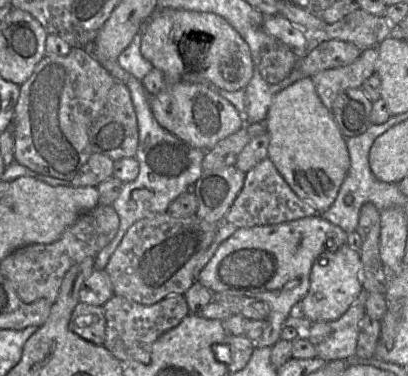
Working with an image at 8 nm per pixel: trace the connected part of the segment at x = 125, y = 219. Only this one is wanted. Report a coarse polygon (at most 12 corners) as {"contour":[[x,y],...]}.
{"contour":[[132,74],[137,117],[135,180],[111,204],[114,238],[95,257],[103,270],[128,229],[167,212],[203,173],[207,151],[155,119]]}

